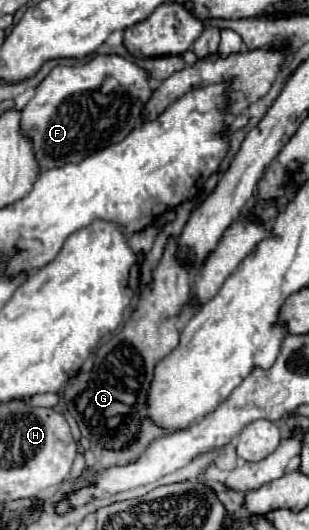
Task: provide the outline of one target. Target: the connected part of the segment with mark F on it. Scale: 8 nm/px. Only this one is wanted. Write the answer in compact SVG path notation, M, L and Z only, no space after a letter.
M95 55L93 59L77 65L57 65L37 87L37 93L21 111L21 131L33 143L39 169L63 167L67 163L79 163L87 155L123 141L141 123L141 113L151 97L149 73L135 63L119 55Z

